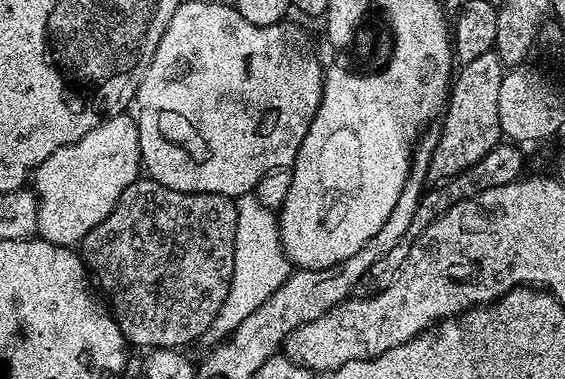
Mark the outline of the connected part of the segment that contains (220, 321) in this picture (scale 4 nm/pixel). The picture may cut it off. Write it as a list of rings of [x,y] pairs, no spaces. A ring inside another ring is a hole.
[[[249,194],[235,197],[236,225],[234,226],[234,274],[230,282],[230,290],[208,328],[207,339],[219,342],[240,325],[242,318],[254,314],[282,282],[290,275],[290,265],[284,247],[280,241],[280,222],[277,213],[260,201],[259,195]]]

